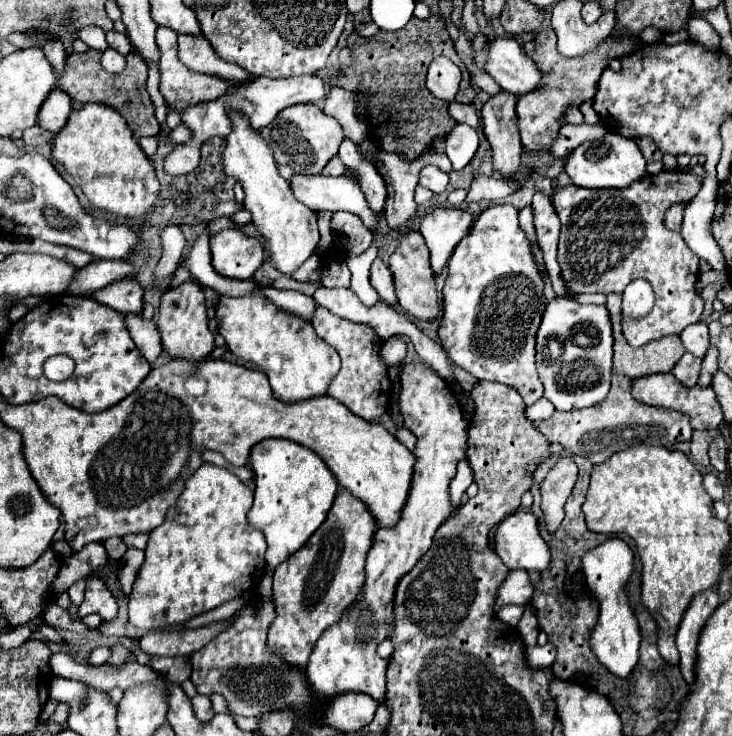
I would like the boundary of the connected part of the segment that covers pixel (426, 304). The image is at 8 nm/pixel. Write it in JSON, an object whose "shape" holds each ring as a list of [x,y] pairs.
{"shape":[[[409,230],[401,242],[397,244],[395,252],[389,256],[389,270],[393,274],[395,280],[395,290],[397,290],[397,300],[399,306],[419,318],[419,320],[433,320],[435,316],[441,316],[439,310],[439,300],[437,300],[437,288],[435,288],[435,274],[431,272],[431,264],[429,264],[429,252],[425,246],[423,236],[417,230]]]}

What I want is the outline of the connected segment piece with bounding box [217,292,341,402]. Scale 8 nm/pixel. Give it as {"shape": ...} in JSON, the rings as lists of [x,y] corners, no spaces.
{"shape":[[[261,292],[237,298],[221,296],[217,304],[217,330],[225,338],[231,354],[267,372],[275,396],[283,402],[327,394],[327,384],[331,384],[341,368],[339,354],[317,336],[309,320],[277,308]]]}

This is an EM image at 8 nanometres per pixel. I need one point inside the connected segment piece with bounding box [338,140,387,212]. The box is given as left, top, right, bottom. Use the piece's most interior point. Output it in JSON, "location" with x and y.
{"location":[362,171]}

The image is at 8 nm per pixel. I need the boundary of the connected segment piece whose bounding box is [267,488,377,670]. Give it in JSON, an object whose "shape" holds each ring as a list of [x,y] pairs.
{"shape":[[[341,488],[335,496],[327,520],[315,530],[303,548],[291,554],[275,568],[273,598],[277,618],[269,628],[267,644],[291,666],[305,670],[309,652],[317,638],[351,606],[363,586],[365,558],[377,530],[369,508],[355,496]]]}

